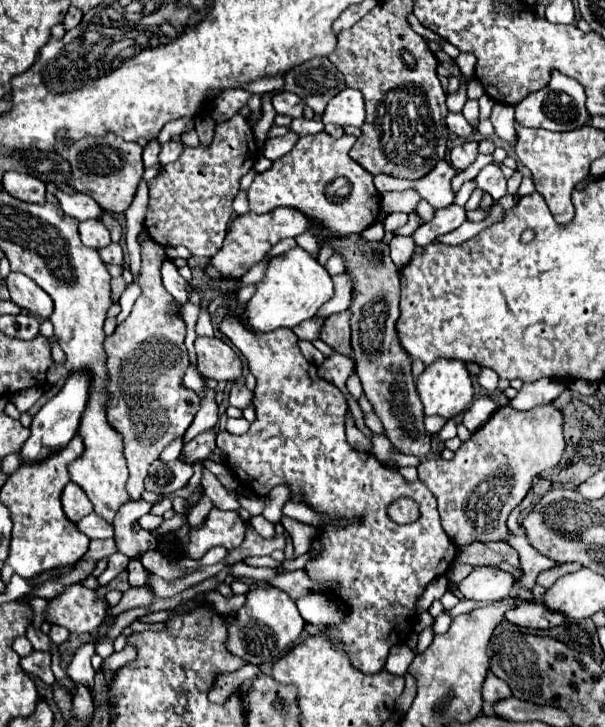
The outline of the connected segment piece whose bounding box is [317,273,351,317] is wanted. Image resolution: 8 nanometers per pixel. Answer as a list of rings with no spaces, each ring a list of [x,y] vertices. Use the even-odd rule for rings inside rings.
[[[339,273],[333,277],[333,285],[335,285],[335,297],[331,301],[327,301],[317,315],[333,315],[339,311],[345,311],[351,303],[351,277],[347,277],[347,273]]]

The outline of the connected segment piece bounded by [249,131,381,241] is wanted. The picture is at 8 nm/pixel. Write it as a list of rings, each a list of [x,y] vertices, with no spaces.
[[[325,131],[311,135],[311,155],[295,155],[293,147],[269,171],[257,173],[249,187],[251,211],[269,213],[275,207],[295,207],[307,215],[309,231],[317,241],[361,233],[377,221],[381,197],[373,185],[373,175],[349,157],[353,143],[353,135],[343,135],[341,139],[329,137]]]

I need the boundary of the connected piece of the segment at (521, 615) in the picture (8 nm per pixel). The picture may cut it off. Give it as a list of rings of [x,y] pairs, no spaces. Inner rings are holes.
[[[521,601],[515,609],[507,611],[505,617],[509,623],[525,629],[551,629],[565,621],[561,613],[549,611],[543,603],[527,603],[527,601]]]

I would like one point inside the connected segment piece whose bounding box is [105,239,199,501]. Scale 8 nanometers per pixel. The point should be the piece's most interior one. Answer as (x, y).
(149, 405)

